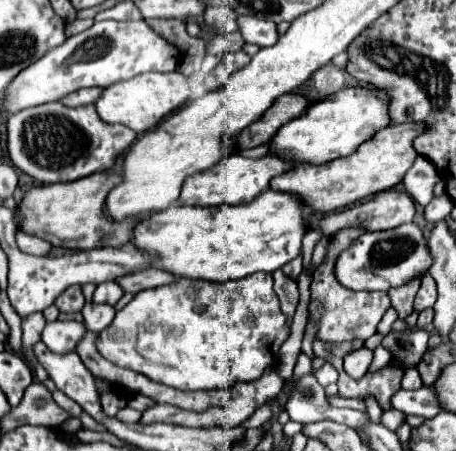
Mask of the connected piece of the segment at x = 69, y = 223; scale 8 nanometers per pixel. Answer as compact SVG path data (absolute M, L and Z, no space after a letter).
M97 172L87 178L63 184L41 184L31 186L21 202L17 204L17 212L21 216L17 224L17 232L35 234L53 246L73 248L73 250L89 250L103 246L125 246L131 242L131 232L135 228L135 220L111 222L103 214L103 202L109 190L119 184L119 174L113 172Z

